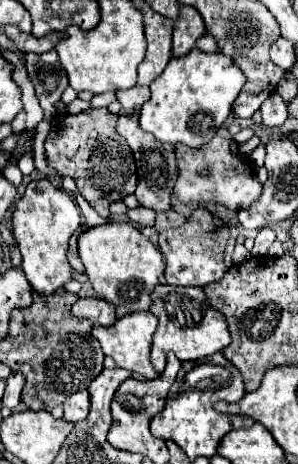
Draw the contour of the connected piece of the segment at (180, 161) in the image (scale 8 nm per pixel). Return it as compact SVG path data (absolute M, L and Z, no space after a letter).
M219 129L215 137L199 149L175 145L177 171L179 171L173 187L175 197L183 203L221 203L231 211L239 211L253 205L261 197L263 185L257 181L253 173L251 159L231 155L229 147L231 147L231 135L227 129Z

